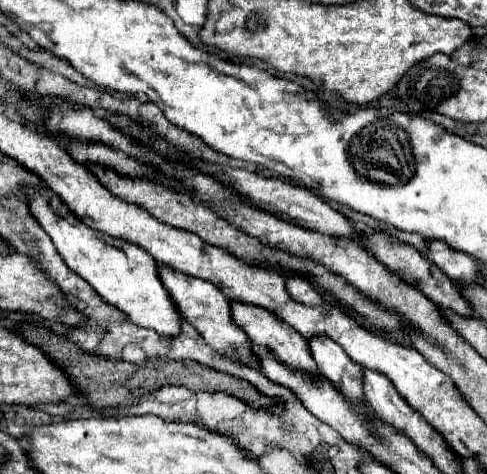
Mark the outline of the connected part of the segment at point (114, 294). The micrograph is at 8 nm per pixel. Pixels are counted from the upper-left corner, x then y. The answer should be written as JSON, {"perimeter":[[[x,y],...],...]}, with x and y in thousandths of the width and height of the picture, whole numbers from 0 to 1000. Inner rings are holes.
{"perimeter":[[[99,399],[74,403],[74,420],[57,420],[57,432],[82,479],[103,496],[131,555],[172,593],[181,593],[218,639],[259,660],[263,673],[283,690],[316,694],[320,703],[341,711],[370,711],[374,660],[329,597],[329,563],[312,538],[279,521],[275,513],[259,513],[255,504],[238,504],[185,483],[164,462],[156,462],[156,454],[148,454],[148,445],[115,407]]]}

